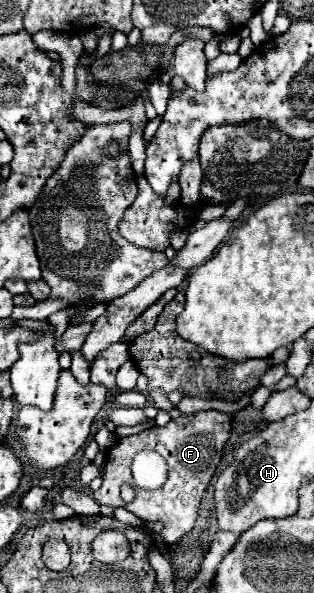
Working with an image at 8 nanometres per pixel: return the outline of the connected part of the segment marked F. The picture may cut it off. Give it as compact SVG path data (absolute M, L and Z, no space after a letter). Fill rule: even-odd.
M216 410L196 412L190 416L182 414L176 420L170 420L162 428L152 426L138 434L120 438L106 452L106 470L102 476L102 486L100 486L100 490L94 492L94 498L98 504L106 504L106 506L114 506L114 508L124 506L142 522L164 522L166 528L162 530L163 538L168 545L175 544L186 532L192 530L192 526L196 522L200 498L220 462L220 454L222 454L222 448L228 438L230 438L230 416L224 412L216 412ZM144 448L152 448L152 450L160 452L168 460L168 468L170 468L168 482L162 488L152 490L152 492L136 486L132 472L130 472L132 458ZM122 484L132 486L136 492L136 498L128 504L124 504L120 498Z

